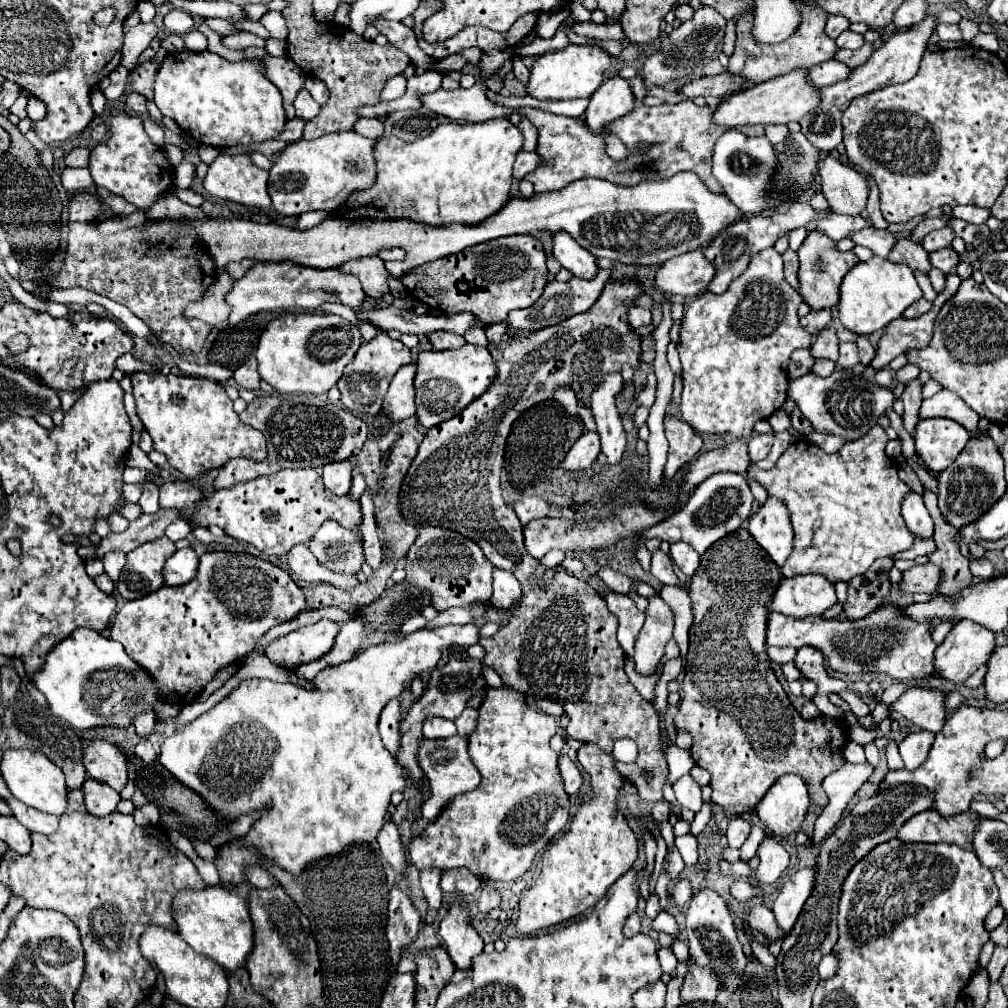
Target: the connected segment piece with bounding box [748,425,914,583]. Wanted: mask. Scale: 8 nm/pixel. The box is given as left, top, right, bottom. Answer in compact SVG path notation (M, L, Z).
M874 425L866 433L866 437L848 443L832 455L824 453L814 443L802 439L792 443L772 469L762 471L756 465L750 465L748 477L760 483L768 491L768 497L780 499L790 513L794 529L794 551L780 569L784 577L820 573L826 579L830 579L830 583L848 583L854 575L866 573L878 557L892 557L900 551L906 551L912 545L914 535L910 533L900 515L902 497L910 491L910 487L898 477L898 463L886 457L886 443L888 437L884 429L880 425Z

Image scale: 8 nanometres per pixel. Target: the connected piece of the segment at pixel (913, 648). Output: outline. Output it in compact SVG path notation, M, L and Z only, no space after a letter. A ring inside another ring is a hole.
M886 605L864 617L862 621L838 621L824 617L794 619L780 613L768 617L766 643L768 647L790 645L800 649L802 645L814 645L822 649L830 667L840 673L886 673L898 681L924 679L934 669L934 641L928 633L928 625L914 625L914 621L902 621L898 617L898 605Z

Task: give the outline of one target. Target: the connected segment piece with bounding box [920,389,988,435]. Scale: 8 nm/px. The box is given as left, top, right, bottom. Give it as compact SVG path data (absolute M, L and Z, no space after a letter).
M946 389L938 391L934 397L926 399L920 407L920 419L926 419L926 417L948 417L948 419L954 419L958 421L960 425L964 425L972 435L986 435L988 431L980 431L978 427L978 413L972 411L970 407L966 407L966 403L956 395L956 393L950 393Z

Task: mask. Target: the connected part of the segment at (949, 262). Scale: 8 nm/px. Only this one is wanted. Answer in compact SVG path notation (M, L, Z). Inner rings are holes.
M944 247L944 249L938 249L938 251L930 253L930 261L932 261L932 267L936 267L944 275L948 275L958 265L960 259L958 259L958 253L952 247Z

